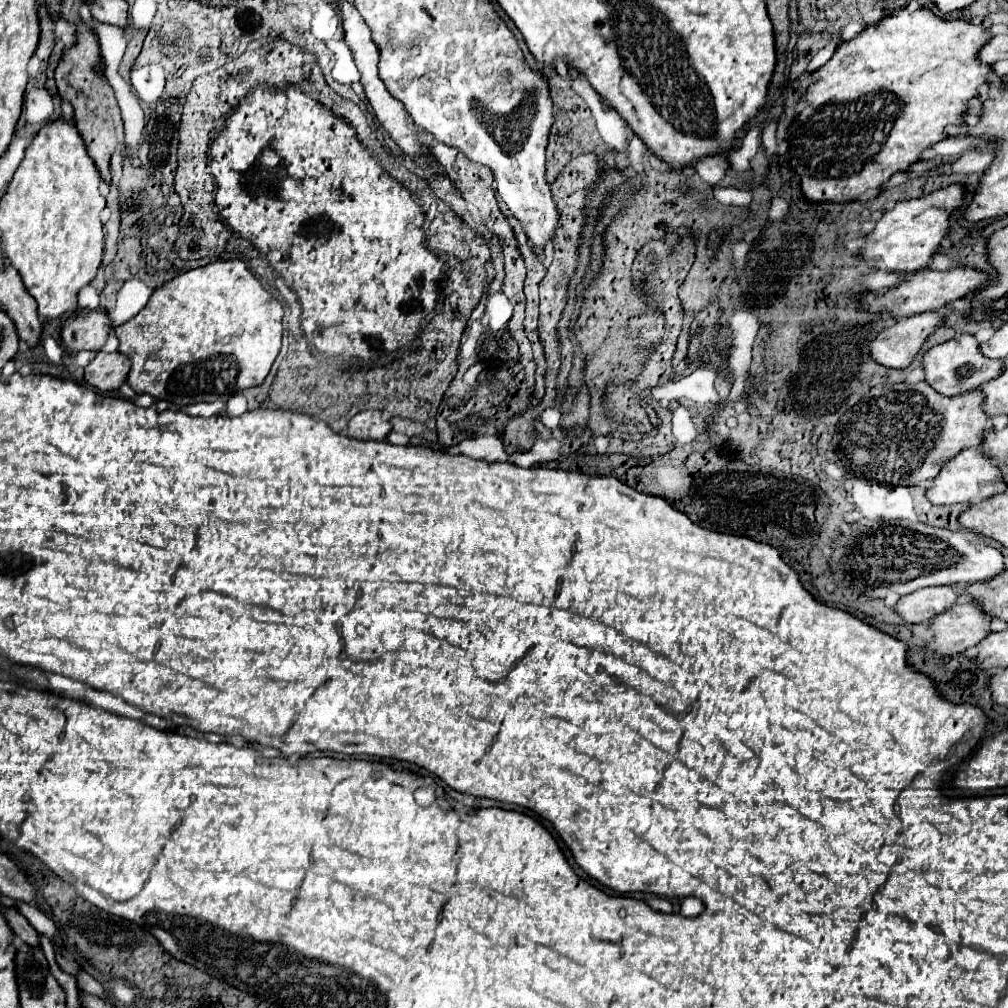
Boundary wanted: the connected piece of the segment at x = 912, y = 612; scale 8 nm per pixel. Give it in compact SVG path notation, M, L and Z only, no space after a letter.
M935 586L935 588L923 588L913 594L903 596L895 604L895 612L907 622L907 624L919 624L927 622L939 612L951 608L955 604L957 596L961 596L965 590L953 590L949 586Z

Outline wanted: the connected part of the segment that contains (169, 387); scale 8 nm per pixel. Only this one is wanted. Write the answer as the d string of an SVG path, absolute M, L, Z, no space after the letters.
M241 260L211 262L205 268L189 270L185 274L173 278L171 282L167 282L163 288L157 288L151 294L151 300L147 302L147 308L143 308L143 312L139 312L139 316L131 318L127 324L121 324L115 330L115 334L119 338L119 352L129 356L129 360L131 360L131 372L127 376L127 384L137 394L149 394L155 400L167 400L167 402L173 402L177 406L189 406L189 404L197 404L197 402L215 402L215 400L227 402L229 396L241 392L245 388L261 384L265 380L265 376L269 374L269 370L271 370L271 366L273 366L273 362L275 362L275 358L279 354L279 348L281 348L281 320L283 320L283 306L277 300L273 300L261 288L261 284L255 280L255 276L247 270L247 266Z

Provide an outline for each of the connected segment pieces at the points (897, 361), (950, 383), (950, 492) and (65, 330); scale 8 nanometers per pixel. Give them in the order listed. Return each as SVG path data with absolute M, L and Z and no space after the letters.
M933 312L901 318L871 340L869 352L873 360L885 368L907 368L927 336L937 330L937 324L939 316Z
M963 334L963 336L951 338L945 344L939 344L939 346L933 346L931 350L927 350L923 354L921 368L925 370L925 380L931 388L935 388L943 396L957 396L967 390L975 390L983 382L989 382L995 376L999 376L1003 370L1003 362L985 358L979 350L979 342L971 334Z
M967 448L959 452L959 456L953 456L947 460L947 464L939 464L941 470L933 478L933 484L927 488L925 496L931 504L943 506L943 504L955 504L955 502L967 502L977 504L979 500L985 500L987 496L1003 492L1003 478L997 468L997 462L993 458L985 458L979 448Z
M103 310L77 314L61 328L61 342L67 354L77 354L81 350L99 352L109 336L109 330L111 324Z

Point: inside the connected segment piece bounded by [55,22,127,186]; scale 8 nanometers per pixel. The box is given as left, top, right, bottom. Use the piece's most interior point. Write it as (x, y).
(97, 116)

